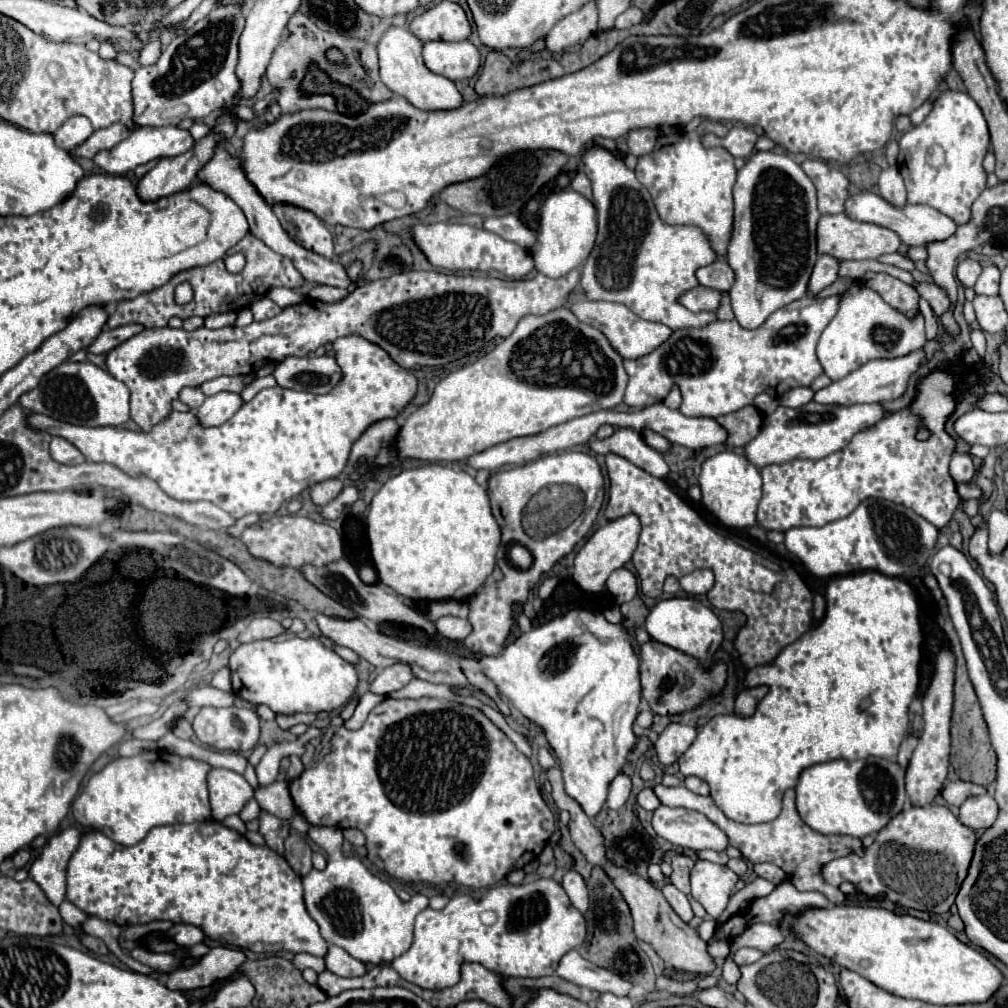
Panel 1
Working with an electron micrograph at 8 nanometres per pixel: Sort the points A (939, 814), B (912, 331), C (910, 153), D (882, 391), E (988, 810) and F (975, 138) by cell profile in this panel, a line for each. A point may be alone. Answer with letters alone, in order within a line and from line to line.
A
B
C F
D
E

